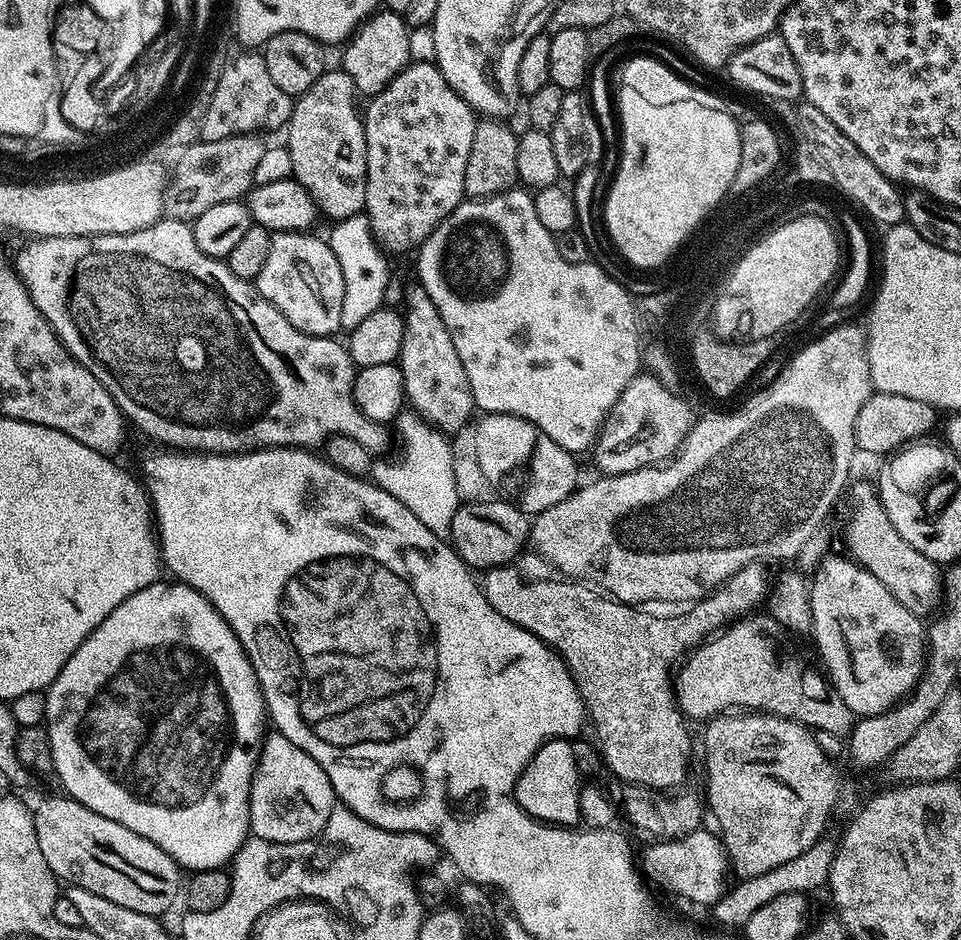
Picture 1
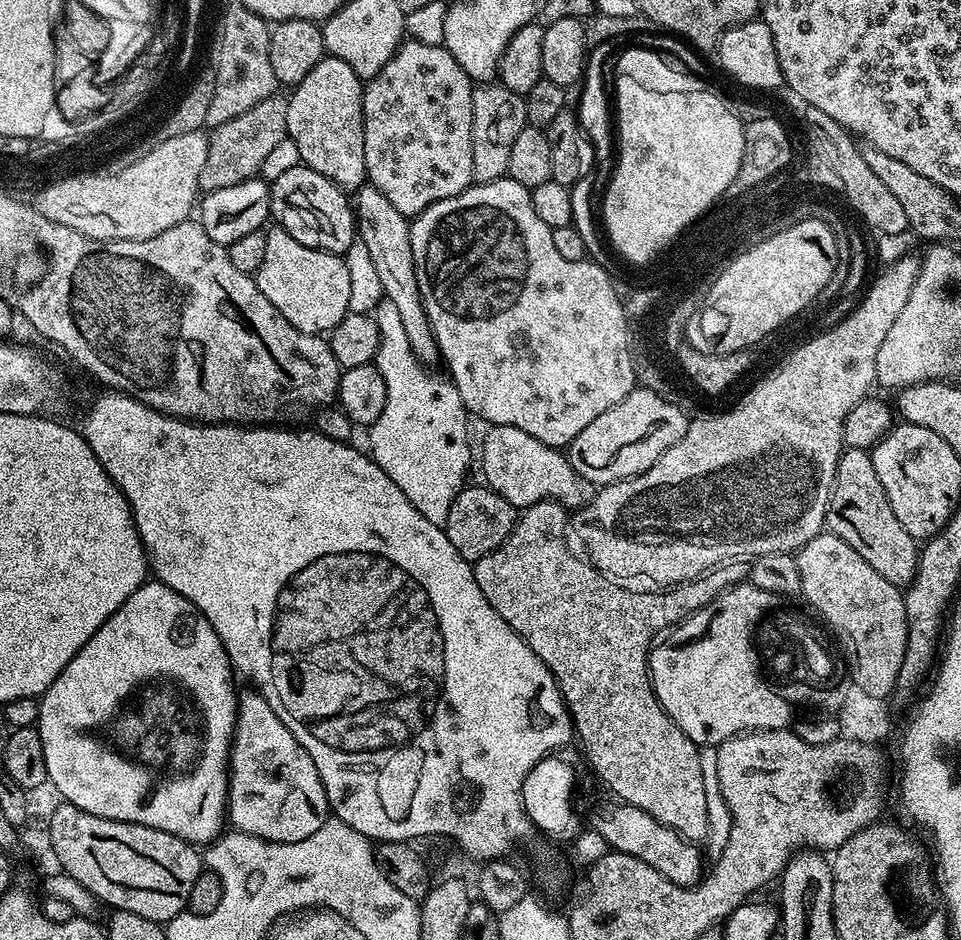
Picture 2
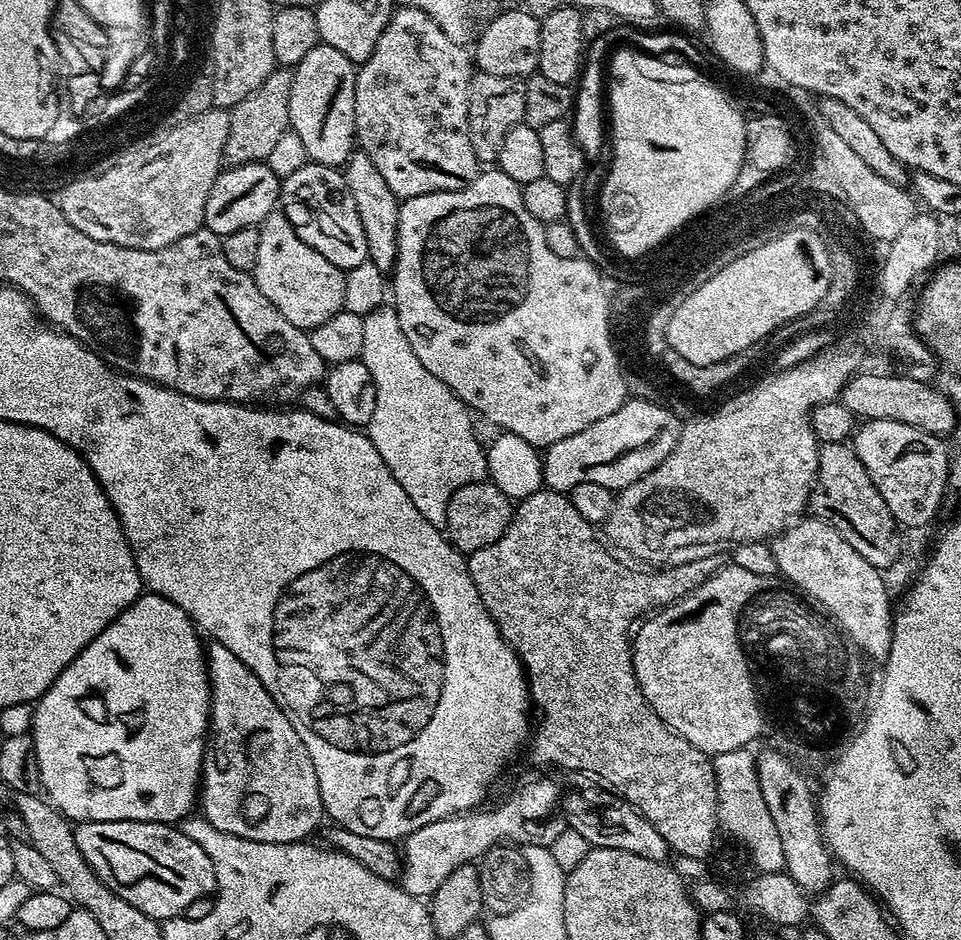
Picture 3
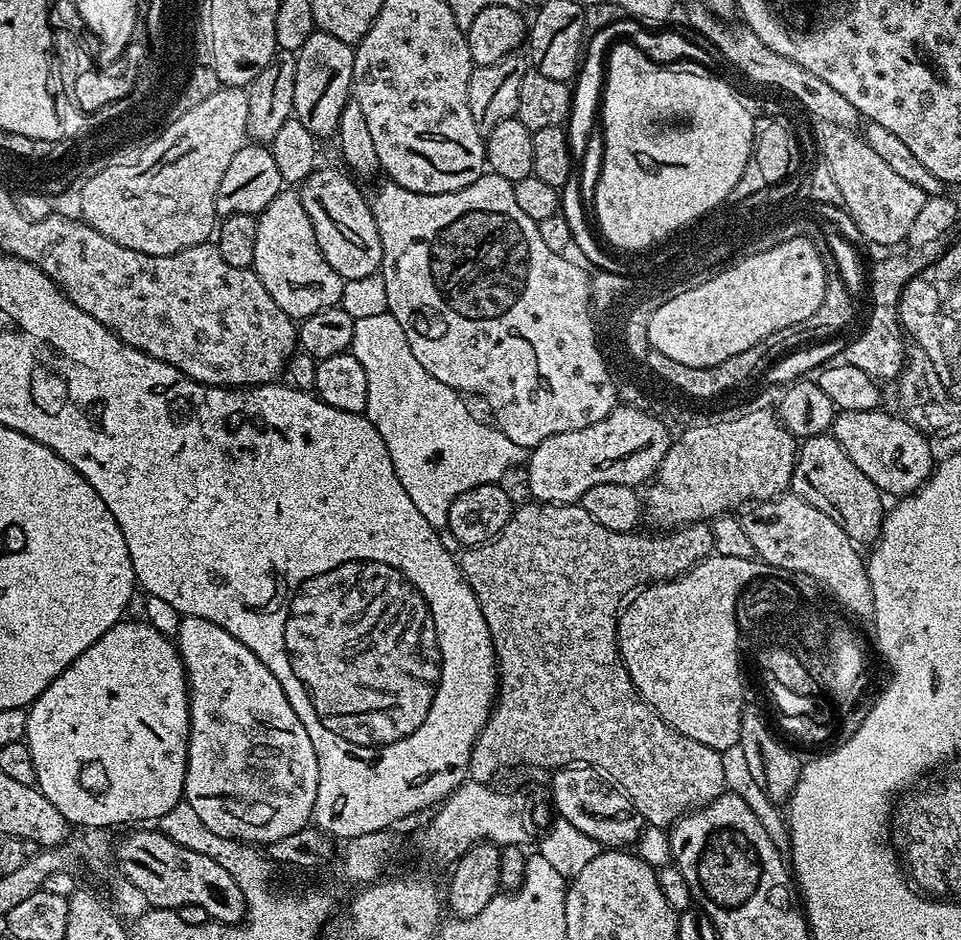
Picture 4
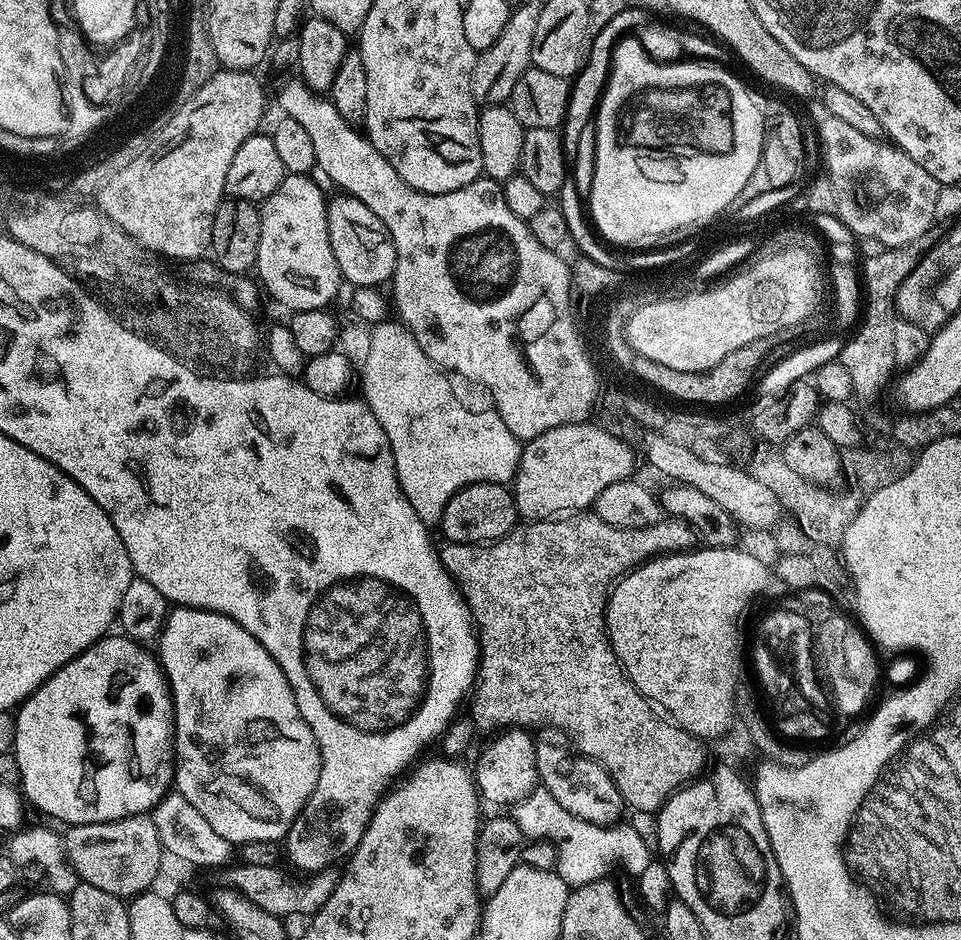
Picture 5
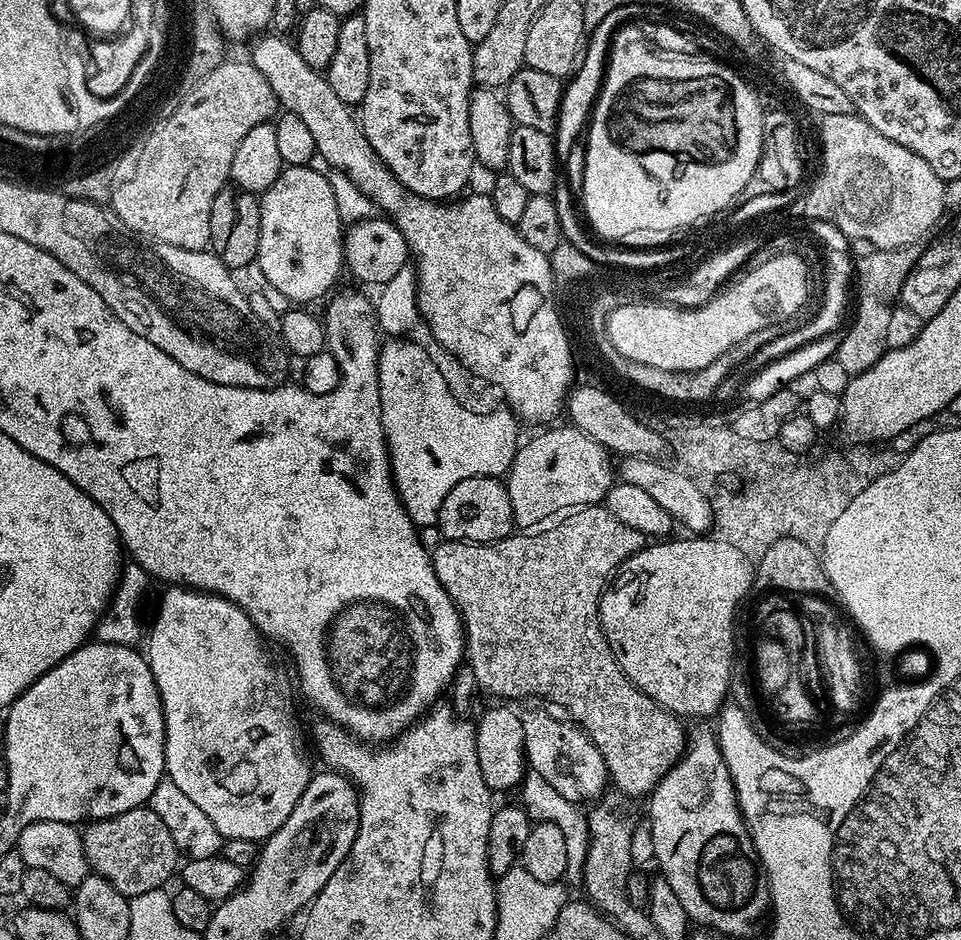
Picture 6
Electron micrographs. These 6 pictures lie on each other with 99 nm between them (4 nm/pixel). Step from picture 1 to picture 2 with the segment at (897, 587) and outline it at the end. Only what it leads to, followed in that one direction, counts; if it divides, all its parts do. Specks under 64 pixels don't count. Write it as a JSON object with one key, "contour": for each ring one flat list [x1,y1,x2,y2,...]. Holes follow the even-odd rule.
{"contour":[[845,448,840,454,836,481,832,483,828,499,826,528,854,546,854,550,858,550,858,554,862,554,862,558,866,558,886,582,897,586,911,584,916,573,918,541,909,534,906,526,902,526,902,522,898,522,886,498,886,490,882,482,878,482,871,455,863,448]]}

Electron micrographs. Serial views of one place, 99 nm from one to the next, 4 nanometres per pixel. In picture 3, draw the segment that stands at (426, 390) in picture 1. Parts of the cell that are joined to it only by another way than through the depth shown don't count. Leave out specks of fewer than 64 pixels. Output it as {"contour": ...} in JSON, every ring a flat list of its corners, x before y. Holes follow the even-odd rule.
{"contour":[[356,150,343,165,342,171,346,178,346,186,350,186,350,194,354,198,354,206,358,210,358,218,362,218,362,230,366,234,366,246,368,247,368,260,382,273,391,273,396,266,396,239,398,238,398,222,400,221,401,201,386,186,386,178,370,162,365,152]]}

